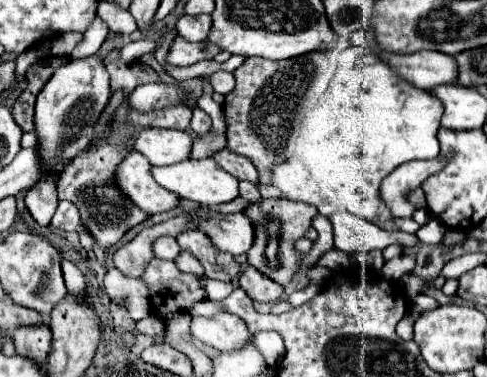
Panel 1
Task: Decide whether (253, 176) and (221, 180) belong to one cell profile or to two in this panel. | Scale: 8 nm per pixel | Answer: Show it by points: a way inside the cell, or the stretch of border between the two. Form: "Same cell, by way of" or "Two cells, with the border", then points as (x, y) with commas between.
Two cells, with the border (213, 158), (225, 171), (227, 171), (227, 173), (234, 175), (240, 181)

